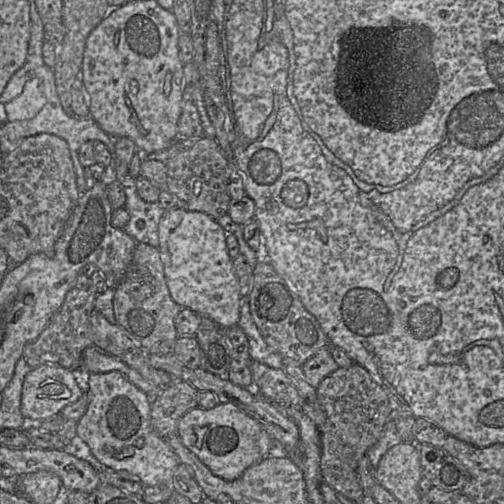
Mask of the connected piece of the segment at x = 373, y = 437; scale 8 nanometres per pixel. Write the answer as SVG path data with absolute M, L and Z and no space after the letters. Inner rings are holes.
M357 363L349 367L339 367L324 378L316 390L319 402L327 414L326 422L322 426L317 427L321 439L320 467L323 482L326 482L345 497L353 501L360 501L365 496L365 493L358 477L357 464L359 459L367 454L368 449L373 446L381 436L392 410L389 396L372 379L366 368Z

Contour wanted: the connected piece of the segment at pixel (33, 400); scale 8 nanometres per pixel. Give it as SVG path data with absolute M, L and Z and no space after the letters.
M43 364L31 368L24 378L21 413L26 419L43 420L78 401L83 394L74 371Z

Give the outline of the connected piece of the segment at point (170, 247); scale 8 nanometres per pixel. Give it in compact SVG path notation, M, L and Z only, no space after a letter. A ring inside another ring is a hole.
M174 208L166 210L161 217L158 236L158 249L173 301L182 309L206 315L223 329L237 325L241 304L240 288L222 226L206 213Z

